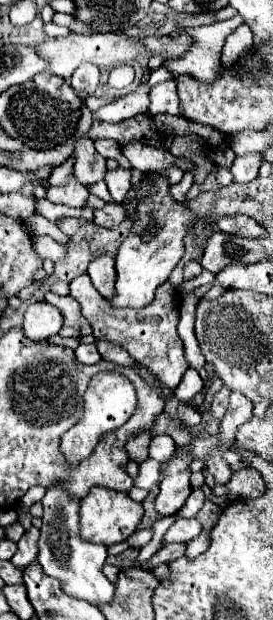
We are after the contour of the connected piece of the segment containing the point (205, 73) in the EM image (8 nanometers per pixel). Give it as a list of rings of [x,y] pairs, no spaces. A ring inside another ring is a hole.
[[[234,16],[224,22],[216,22],[210,26],[200,26],[194,30],[182,30],[188,34],[194,34],[194,46],[192,52],[182,58],[180,62],[168,62],[166,68],[170,68],[174,74],[190,74],[202,84],[212,84],[220,76],[220,42],[226,40],[230,32],[234,32],[244,20],[240,16]]]

